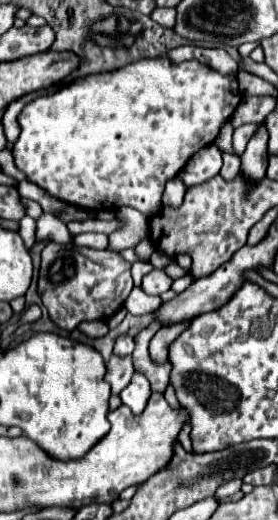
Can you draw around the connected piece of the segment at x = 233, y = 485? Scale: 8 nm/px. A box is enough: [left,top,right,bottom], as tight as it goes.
[216,479,243,497]

